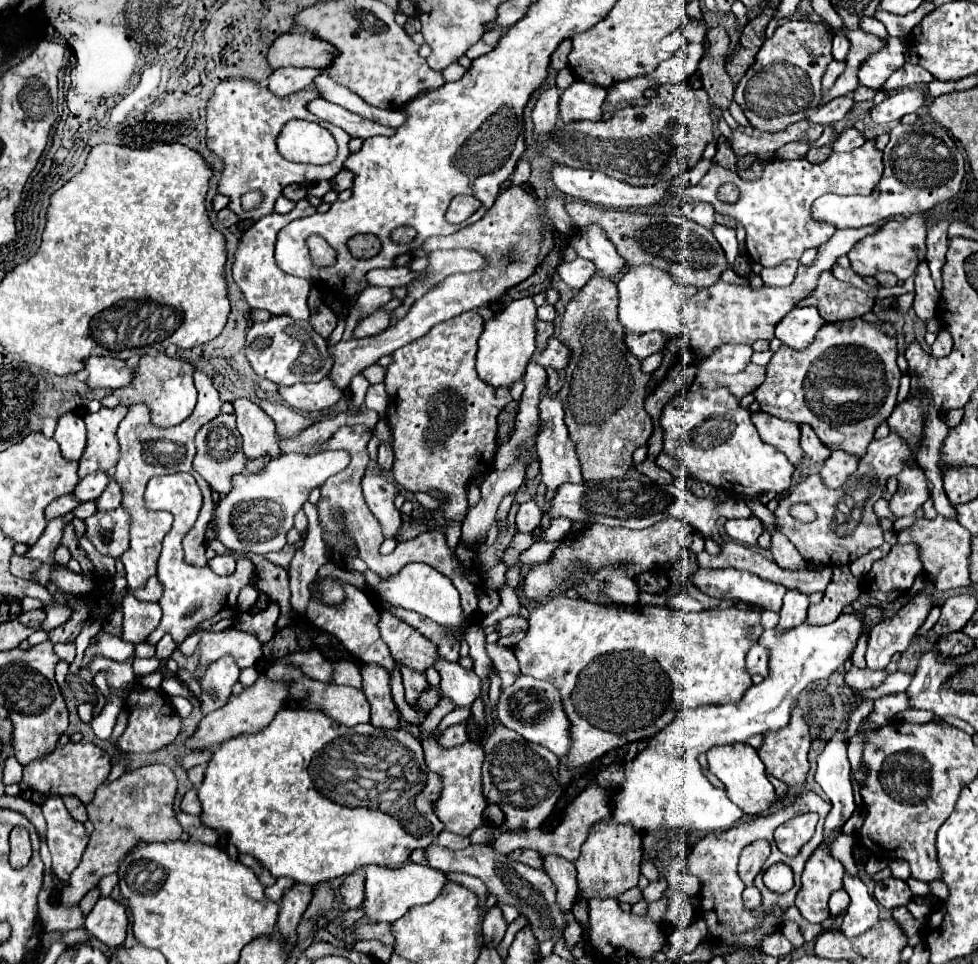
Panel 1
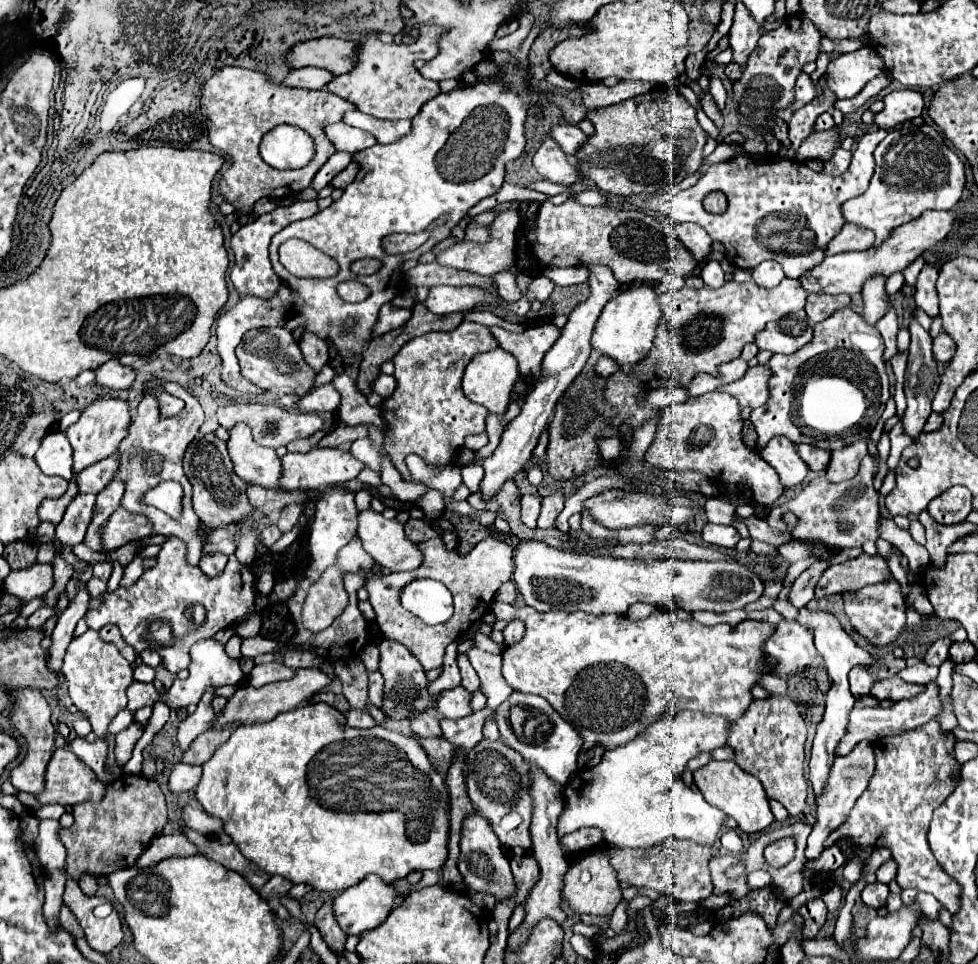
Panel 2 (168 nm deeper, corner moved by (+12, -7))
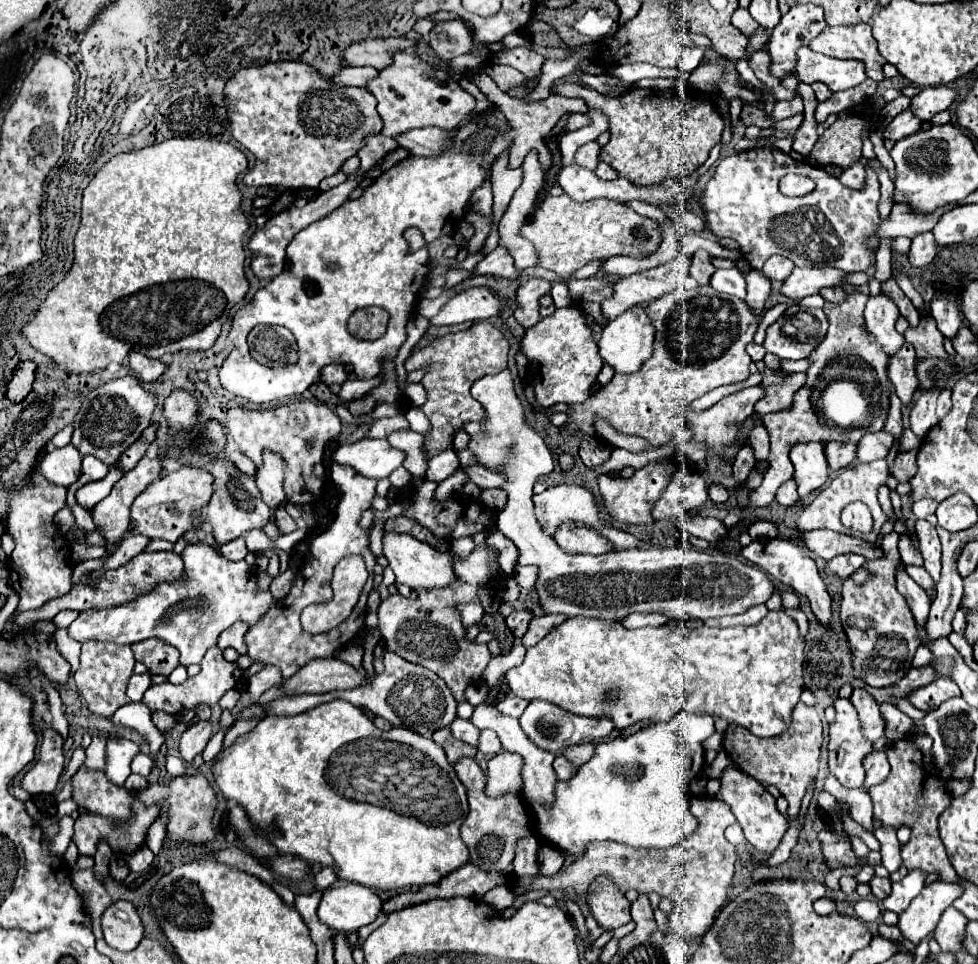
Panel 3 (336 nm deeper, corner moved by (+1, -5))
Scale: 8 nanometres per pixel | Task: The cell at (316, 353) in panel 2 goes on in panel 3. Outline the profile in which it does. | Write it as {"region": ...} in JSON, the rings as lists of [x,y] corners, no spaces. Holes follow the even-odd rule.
{"region":[[[327,365],[321,375],[323,375],[321,377],[323,383],[327,383],[327,385],[333,385],[333,383],[343,385],[347,381],[347,371],[343,365]]]}

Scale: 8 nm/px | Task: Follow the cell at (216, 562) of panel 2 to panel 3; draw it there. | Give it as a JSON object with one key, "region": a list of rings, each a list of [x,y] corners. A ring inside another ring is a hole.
{"region":[[[237,537],[237,539],[233,539],[233,541],[225,543],[225,545],[221,545],[221,547],[219,547],[219,551],[221,551],[221,555],[223,555],[225,559],[229,559],[229,561],[245,559],[245,555],[249,553],[243,537]]]}

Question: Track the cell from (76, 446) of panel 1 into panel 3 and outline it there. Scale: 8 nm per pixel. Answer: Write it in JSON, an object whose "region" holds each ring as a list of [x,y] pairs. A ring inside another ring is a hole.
{"region":[[[73,445],[53,449],[41,461],[41,475],[53,485],[69,487],[81,477],[81,455]]]}

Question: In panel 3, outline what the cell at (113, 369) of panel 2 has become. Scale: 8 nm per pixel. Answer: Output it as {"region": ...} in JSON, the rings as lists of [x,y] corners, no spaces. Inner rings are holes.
{"region":[[[133,351],[133,353],[129,355],[129,359],[131,359],[131,363],[129,363],[131,375],[135,375],[135,377],[137,377],[139,381],[143,381],[143,383],[155,381],[155,379],[161,377],[161,375],[165,373],[165,369],[167,369],[167,365],[165,365],[163,361],[151,359],[151,357],[147,357],[147,355],[143,355],[143,353],[137,353],[137,351]]]}

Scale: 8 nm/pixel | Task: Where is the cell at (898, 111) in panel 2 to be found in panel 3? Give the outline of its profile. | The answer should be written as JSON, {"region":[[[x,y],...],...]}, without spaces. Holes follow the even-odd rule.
{"region":[[[945,85],[925,87],[921,89],[919,95],[911,99],[911,111],[917,111],[917,117],[921,121],[929,121],[933,115],[949,109],[951,103],[957,99],[957,95],[959,95],[957,89]]]}

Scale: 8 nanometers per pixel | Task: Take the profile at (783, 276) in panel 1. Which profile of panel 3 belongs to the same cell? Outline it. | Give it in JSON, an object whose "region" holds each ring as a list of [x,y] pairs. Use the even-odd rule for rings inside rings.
{"region":[[[771,255],[769,261],[763,265],[761,271],[763,271],[769,279],[783,281],[783,279],[791,273],[793,267],[795,267],[795,265],[793,265],[791,259],[787,259],[787,257],[783,257],[783,255]]]}

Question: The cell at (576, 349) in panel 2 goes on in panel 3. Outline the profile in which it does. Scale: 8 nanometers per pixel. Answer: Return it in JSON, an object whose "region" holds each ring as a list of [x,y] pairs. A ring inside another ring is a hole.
{"region":[[[679,253],[673,261],[665,265],[617,281],[613,297],[605,299],[601,309],[607,319],[615,319],[617,315],[621,315],[625,309],[633,305],[651,303],[671,293],[673,289],[681,287],[687,273],[689,273],[689,259],[683,253]]]}

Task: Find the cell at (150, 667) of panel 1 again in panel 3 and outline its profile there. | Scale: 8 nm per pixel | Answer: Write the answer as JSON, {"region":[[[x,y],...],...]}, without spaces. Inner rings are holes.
{"region":[[[213,647],[205,653],[203,661],[201,661],[201,671],[195,677],[187,677],[181,685],[173,685],[169,681],[165,681],[161,685],[151,685],[145,691],[143,701],[151,711],[165,711],[169,715],[177,715],[183,709],[193,709],[195,705],[201,705],[201,703],[211,707],[211,705],[217,705],[217,701],[223,697],[223,693],[227,693],[229,689],[235,687],[235,677],[233,677],[235,671],[237,671],[235,663],[225,661],[221,649]]]}

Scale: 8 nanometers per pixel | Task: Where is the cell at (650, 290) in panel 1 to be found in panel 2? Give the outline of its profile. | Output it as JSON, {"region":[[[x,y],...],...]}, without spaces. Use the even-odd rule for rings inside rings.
{"region":[[[646,283],[632,285],[626,291],[620,291],[618,297],[610,299],[604,305],[594,327],[592,347],[612,357],[620,365],[638,363],[638,359],[644,359],[644,355],[648,355],[648,351],[652,349],[656,327],[660,325],[660,315],[662,315],[662,307],[660,307],[658,293],[654,291],[654,287]]]}

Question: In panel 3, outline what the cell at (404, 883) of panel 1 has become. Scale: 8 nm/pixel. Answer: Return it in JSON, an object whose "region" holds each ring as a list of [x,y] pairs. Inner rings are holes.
{"region":[[[347,883],[323,891],[317,915],[321,923],[329,925],[331,929],[339,933],[351,933],[375,921],[381,905],[383,901],[373,889],[367,889],[359,883]]]}

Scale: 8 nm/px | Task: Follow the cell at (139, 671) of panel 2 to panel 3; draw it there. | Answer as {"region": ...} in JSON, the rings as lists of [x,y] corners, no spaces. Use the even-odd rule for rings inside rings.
{"region":[[[143,673],[143,675],[133,675],[127,683],[127,697],[129,701],[141,701],[143,699],[143,693],[147,691],[147,687],[151,685],[151,679],[149,679],[149,673]]]}

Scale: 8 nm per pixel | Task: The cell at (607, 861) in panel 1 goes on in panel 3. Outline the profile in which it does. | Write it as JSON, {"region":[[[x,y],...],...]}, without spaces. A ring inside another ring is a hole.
{"region":[[[599,877],[589,891],[589,909],[599,927],[605,931],[615,931],[617,927],[631,921],[629,915],[629,901],[623,893],[617,891],[615,885],[607,877]]]}

